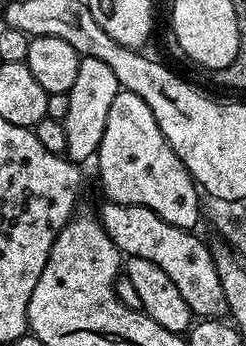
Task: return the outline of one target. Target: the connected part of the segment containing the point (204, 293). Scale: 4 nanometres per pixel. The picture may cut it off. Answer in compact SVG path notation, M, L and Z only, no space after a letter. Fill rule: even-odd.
M104 204L101 220L103 229L113 239L120 254L127 257L149 259L149 263L157 263L169 279L181 291L185 303L189 303L192 314L199 319L219 319L227 313L225 291L221 291L221 279L213 263L211 248L208 242L194 237L196 234L189 229L182 229L173 223L165 223L161 215L149 211L149 207L140 205Z

